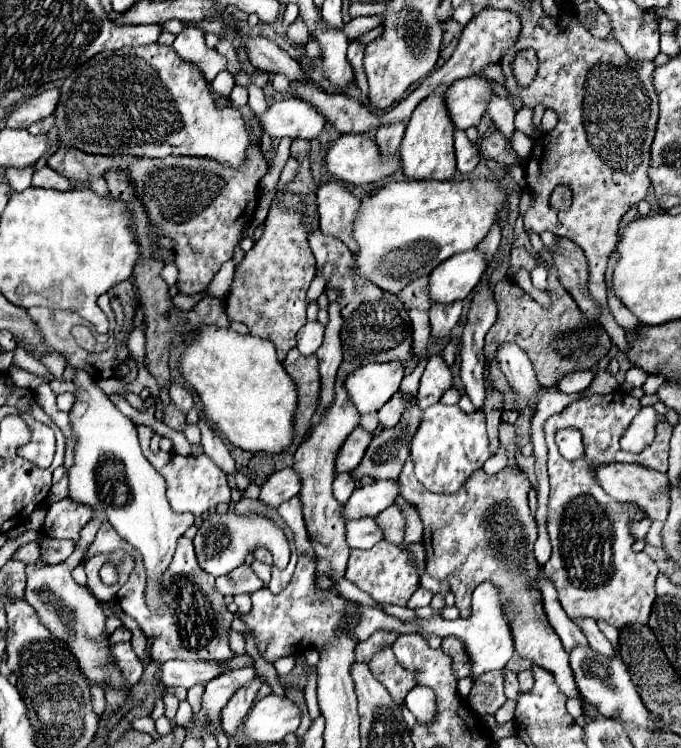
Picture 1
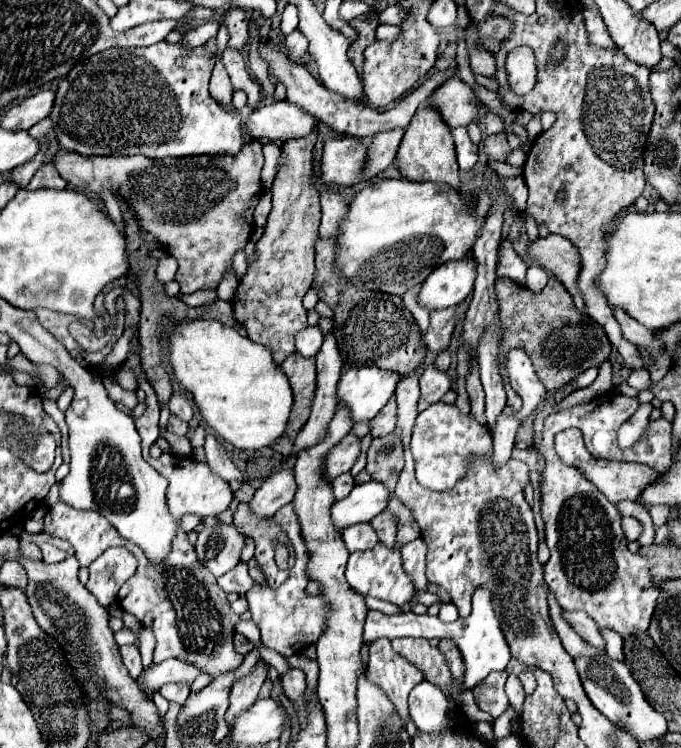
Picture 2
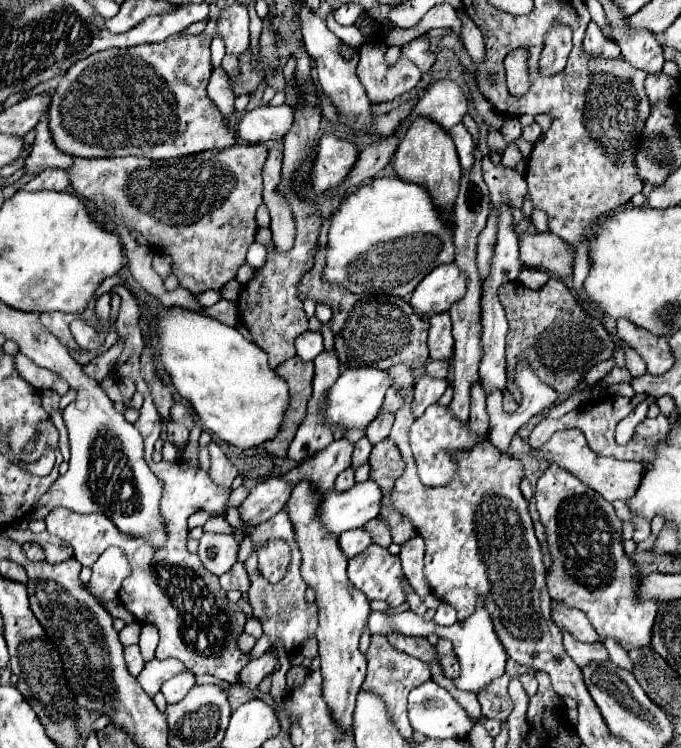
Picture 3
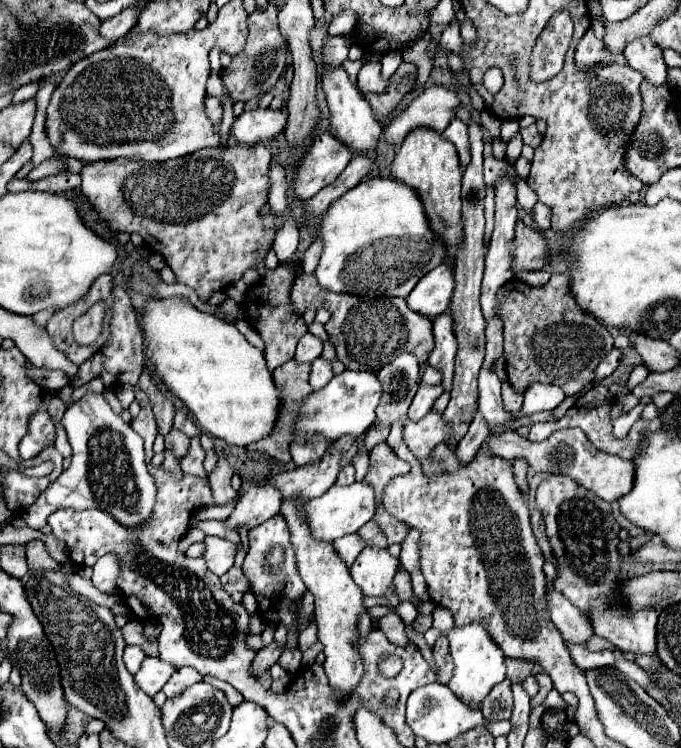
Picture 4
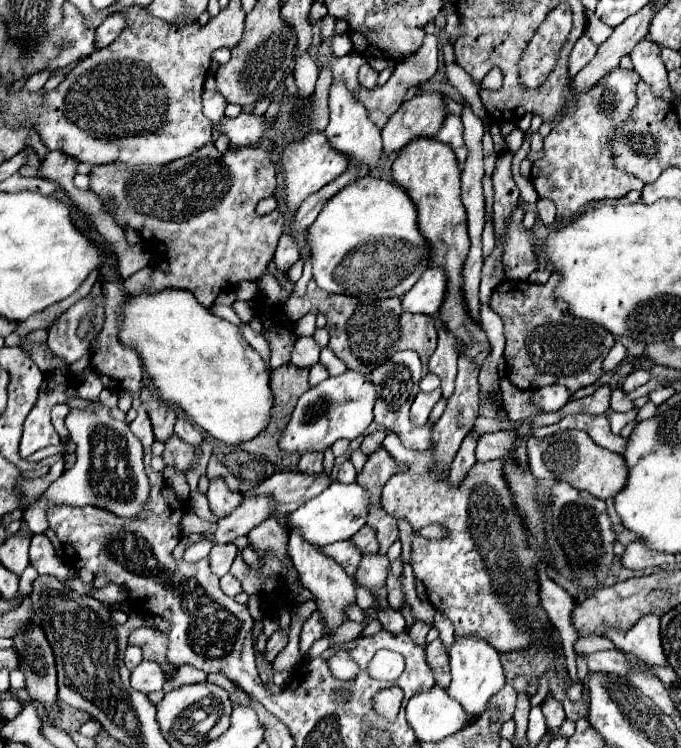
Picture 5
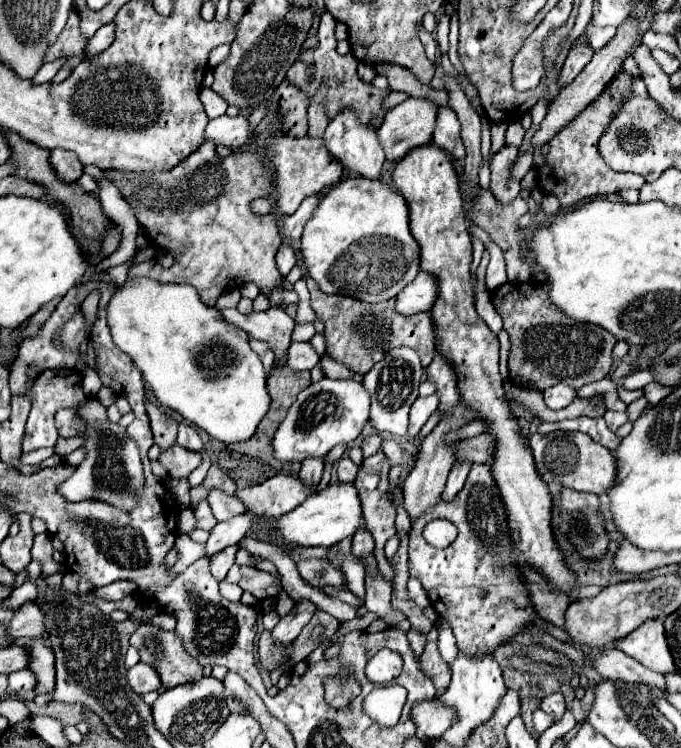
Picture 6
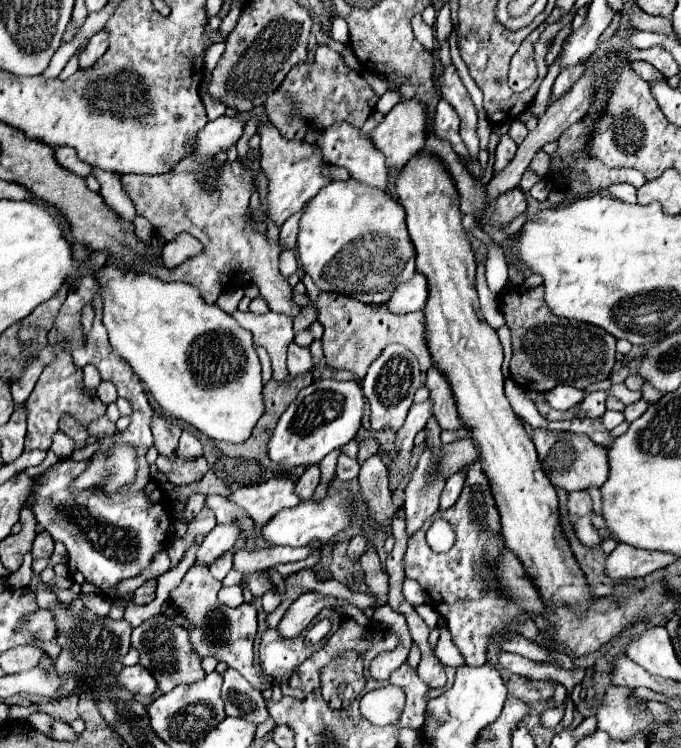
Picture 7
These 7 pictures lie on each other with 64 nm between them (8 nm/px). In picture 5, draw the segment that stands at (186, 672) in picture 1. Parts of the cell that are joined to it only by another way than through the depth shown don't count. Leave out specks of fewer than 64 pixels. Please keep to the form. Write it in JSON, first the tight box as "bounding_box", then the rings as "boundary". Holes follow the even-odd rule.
{"bounding_box":[130,660,166,694],"boundary":[[[144,660],[144,662],[140,662],[132,670],[130,682],[132,682],[132,688],[134,690],[140,690],[144,694],[150,694],[154,690],[162,690],[162,686],[166,682],[166,674],[164,674],[164,670],[156,662]]]}

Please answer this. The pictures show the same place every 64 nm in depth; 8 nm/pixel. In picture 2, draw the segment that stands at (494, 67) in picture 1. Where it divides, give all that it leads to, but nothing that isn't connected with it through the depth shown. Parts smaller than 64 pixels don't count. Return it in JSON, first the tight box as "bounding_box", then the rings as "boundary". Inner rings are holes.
{"bounding_box":[470,46,494,76],"boundary":[[[472,46],[470,48],[470,66],[474,74],[492,76],[494,74],[494,56],[480,46]]]}

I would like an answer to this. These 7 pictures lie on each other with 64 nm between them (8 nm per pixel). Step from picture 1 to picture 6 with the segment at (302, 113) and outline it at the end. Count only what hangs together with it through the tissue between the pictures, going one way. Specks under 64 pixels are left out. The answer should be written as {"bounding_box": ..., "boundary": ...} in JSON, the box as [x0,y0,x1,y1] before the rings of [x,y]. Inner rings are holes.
{"bounding_box":[204,116,248,150],"boundary":[[[218,116],[208,122],[204,130],[206,142],[212,142],[214,146],[228,146],[230,150],[238,150],[244,146],[248,136],[248,120],[244,116]]]}

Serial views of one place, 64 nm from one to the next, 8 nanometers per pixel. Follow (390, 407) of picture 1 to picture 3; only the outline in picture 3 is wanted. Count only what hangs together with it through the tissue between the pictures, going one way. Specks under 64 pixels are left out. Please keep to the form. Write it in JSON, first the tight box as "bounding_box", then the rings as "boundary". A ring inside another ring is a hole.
{"bounding_box":[366,414,394,446],"boundary":[[[380,414],[380,416],[366,428],[366,438],[370,440],[372,446],[378,444],[378,442],[382,442],[384,438],[388,438],[390,428],[392,428],[392,422],[394,422],[394,416]]]}

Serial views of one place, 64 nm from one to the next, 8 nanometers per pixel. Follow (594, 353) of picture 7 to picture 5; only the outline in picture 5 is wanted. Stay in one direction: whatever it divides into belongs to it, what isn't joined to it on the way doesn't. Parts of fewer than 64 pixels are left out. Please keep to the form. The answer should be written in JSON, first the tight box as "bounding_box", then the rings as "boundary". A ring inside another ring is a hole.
{"bounding_box":[490,274,614,392],"boundary":[[[552,274],[546,284],[504,280],[492,292],[490,308],[504,320],[508,380],[520,390],[564,384],[570,392],[576,392],[582,386],[594,384],[604,374],[602,362],[614,346],[614,336],[606,328],[574,318],[566,310],[566,302],[552,296],[558,280],[558,274]]]}

